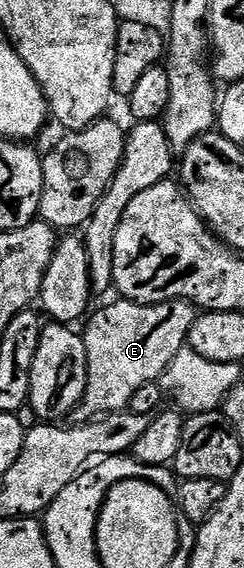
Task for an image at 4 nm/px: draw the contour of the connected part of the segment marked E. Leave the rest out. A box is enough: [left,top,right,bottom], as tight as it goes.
[75,300,199,419]

